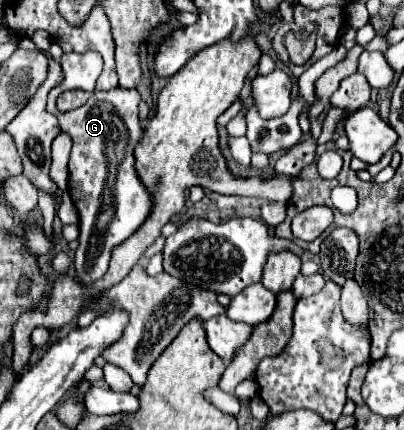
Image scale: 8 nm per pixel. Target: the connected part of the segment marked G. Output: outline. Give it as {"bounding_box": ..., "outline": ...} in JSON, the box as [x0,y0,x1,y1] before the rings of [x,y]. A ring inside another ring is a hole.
{"bounding_box":[48,52,152,286],"outline":[[[96,52],[88,54],[68,54],[62,58],[64,82],[56,86],[48,96],[48,110],[58,118],[62,132],[72,138],[72,152],[70,152],[70,198],[80,216],[80,246],[76,248],[74,268],[76,278],[90,286],[100,280],[108,270],[110,252],[122,240],[126,240],[150,214],[152,202],[150,192],[140,184],[138,174],[134,172],[134,146],[142,136],[140,120],[138,120],[138,90],[108,90],[96,94],[80,108],[70,112],[60,112],[56,108],[58,94],[72,90],[72,88],[94,88],[96,80],[102,72],[102,58]],[[88,58],[94,58],[92,62]]]}

